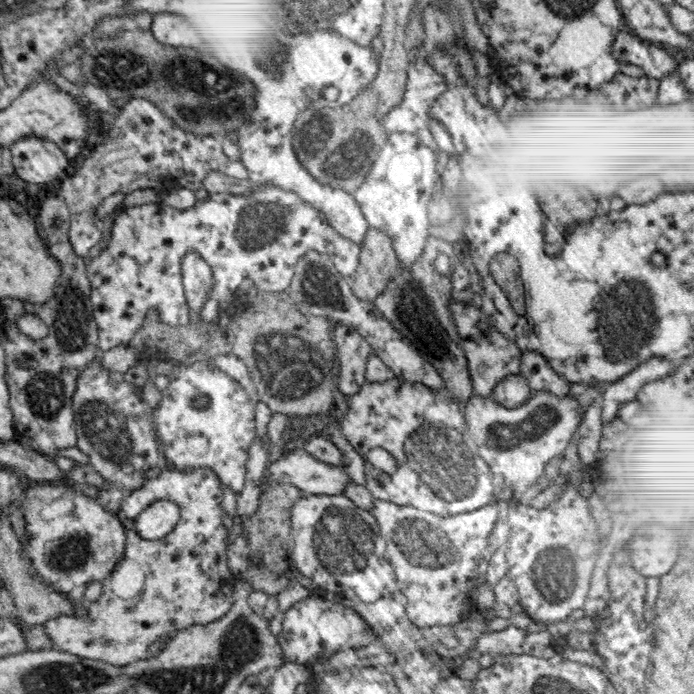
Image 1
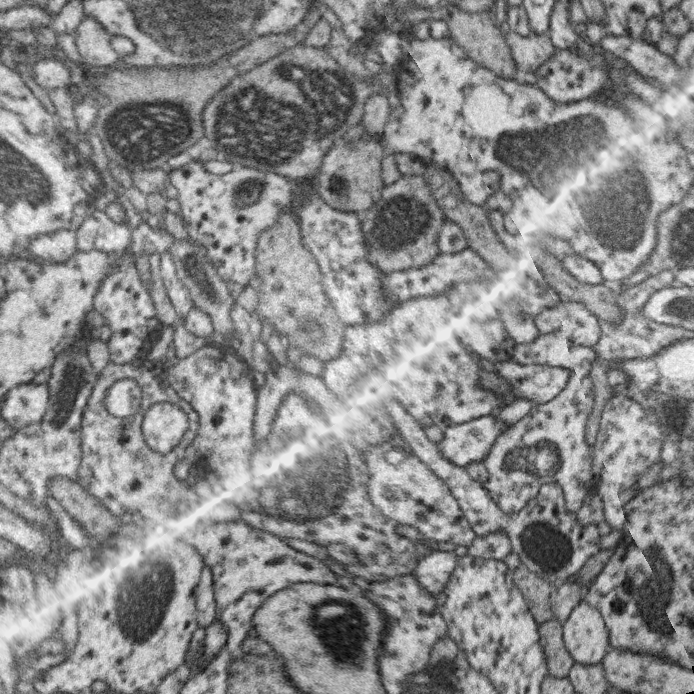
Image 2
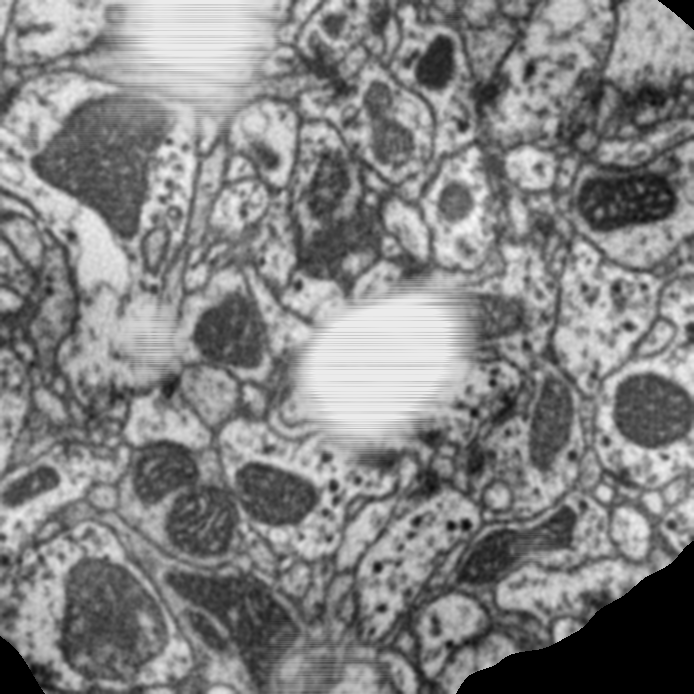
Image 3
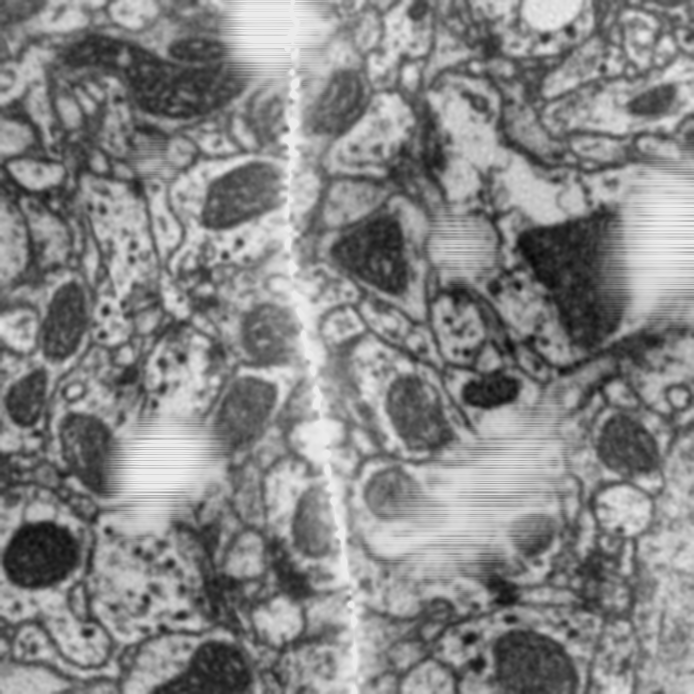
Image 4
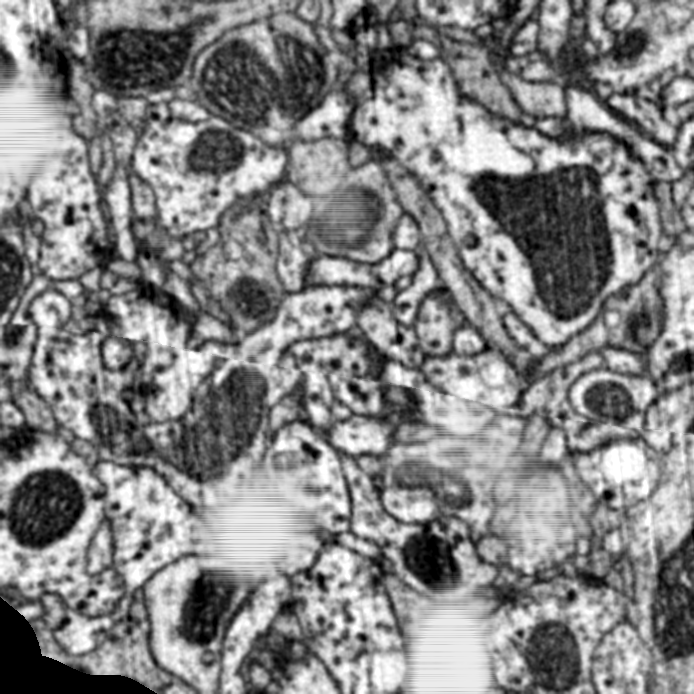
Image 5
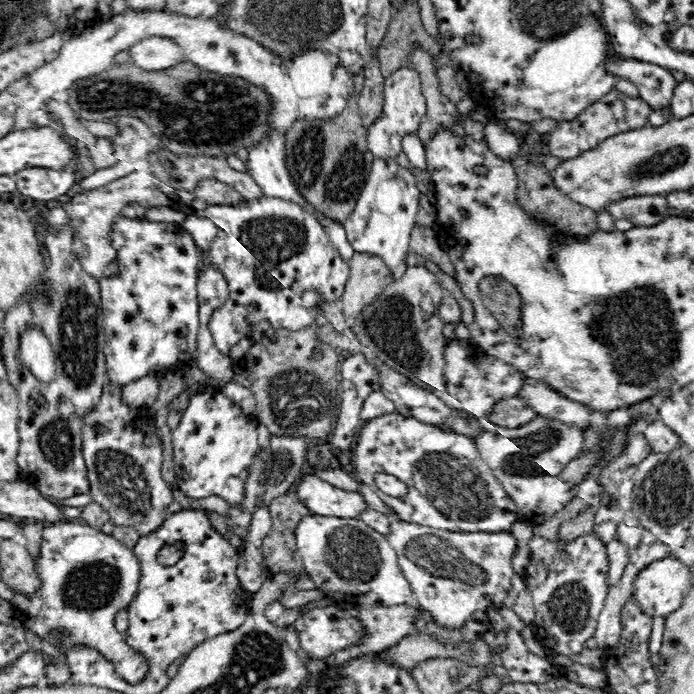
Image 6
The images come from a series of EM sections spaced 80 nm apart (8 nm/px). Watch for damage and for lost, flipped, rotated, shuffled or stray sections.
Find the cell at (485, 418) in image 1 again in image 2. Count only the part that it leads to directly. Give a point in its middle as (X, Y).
(569, 324)

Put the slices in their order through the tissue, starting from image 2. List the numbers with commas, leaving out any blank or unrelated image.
2, 5, 3, 4, 6, 1

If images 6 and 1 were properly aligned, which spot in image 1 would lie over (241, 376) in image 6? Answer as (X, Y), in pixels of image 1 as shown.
(229, 340)

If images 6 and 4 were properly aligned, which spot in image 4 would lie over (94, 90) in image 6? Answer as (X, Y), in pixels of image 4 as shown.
(75, 46)

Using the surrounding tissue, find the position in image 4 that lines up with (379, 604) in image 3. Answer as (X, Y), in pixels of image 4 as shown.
(97, 182)

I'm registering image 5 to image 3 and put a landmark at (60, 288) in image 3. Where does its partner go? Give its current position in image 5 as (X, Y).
(490, 97)

